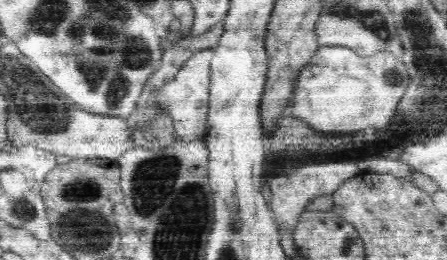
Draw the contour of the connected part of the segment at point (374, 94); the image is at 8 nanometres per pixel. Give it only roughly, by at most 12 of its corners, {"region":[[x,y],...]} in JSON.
{"region":[[320,46],[285,112],[316,130],[359,130],[394,114],[395,53]]}

